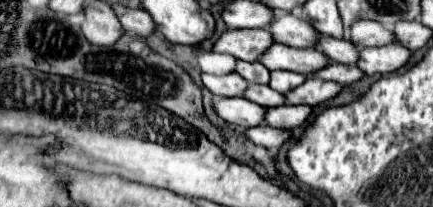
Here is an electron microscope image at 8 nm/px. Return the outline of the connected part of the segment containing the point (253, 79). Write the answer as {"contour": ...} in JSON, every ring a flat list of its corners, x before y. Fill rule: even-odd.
{"contour":[[240,60,236,72,238,72,244,80,248,80,250,84,268,84,268,82,270,82,270,70,268,70,266,66,262,66,260,62,252,62,252,64,250,64,250,62]]}

